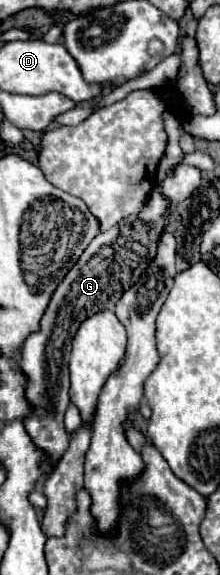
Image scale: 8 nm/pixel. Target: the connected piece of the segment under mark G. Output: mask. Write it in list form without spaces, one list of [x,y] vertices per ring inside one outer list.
[[[180,165],[174,171],[174,175],[162,183],[162,189],[154,187],[152,195],[148,195],[144,209],[138,215],[130,215],[118,225],[114,225],[112,229],[98,233],[90,241],[88,249],[80,255],[76,265],[62,279],[62,283],[56,287],[50,299],[50,305],[40,321],[40,333],[34,333],[24,341],[20,367],[28,377],[26,397],[36,407],[36,411],[28,415],[24,425],[32,441],[40,449],[44,449],[54,459],[54,463],[68,449],[68,441],[70,441],[68,433],[64,431],[62,419],[64,419],[66,407],[70,405],[68,361],[72,351],[72,339],[78,327],[90,315],[96,315],[98,311],[114,309],[122,293],[140,279],[148,263],[154,259],[158,237],[162,229],[166,227],[166,221],[162,217],[164,211],[168,209],[170,203],[178,203],[186,199],[198,185],[200,185],[200,169],[194,165]]]

